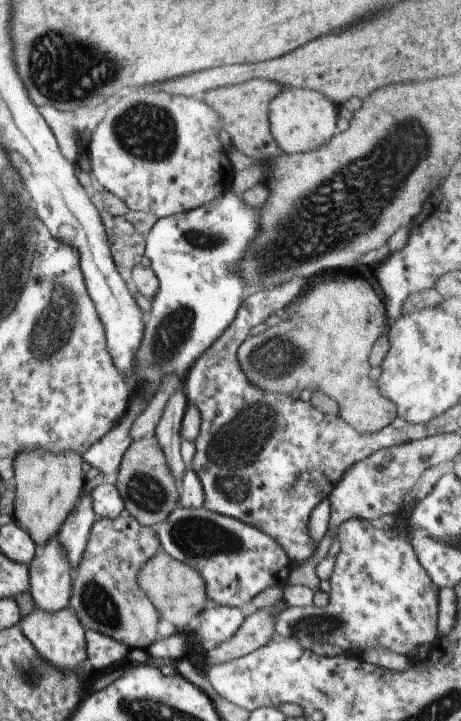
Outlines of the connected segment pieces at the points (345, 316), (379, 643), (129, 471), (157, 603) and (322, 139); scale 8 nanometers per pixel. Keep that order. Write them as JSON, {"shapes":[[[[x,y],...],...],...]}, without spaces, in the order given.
{"shapes":[[[[364,278],[358,280],[336,280],[312,287],[298,302],[295,312],[287,320],[267,328],[261,334],[246,338],[238,348],[238,362],[248,382],[260,390],[290,395],[292,392],[320,392],[335,400],[339,406],[339,416],[360,434],[375,433],[392,424],[398,417],[396,404],[380,396],[378,380],[369,377],[372,366],[370,354],[378,338],[386,330],[385,306],[378,296],[378,290]]],[[[350,518],[339,526],[337,538],[341,548],[329,578],[331,590],[328,604],[325,607],[313,605],[304,608],[279,604],[274,617],[268,620],[276,628],[276,636],[298,638],[307,647],[313,643],[330,642],[346,652],[354,648],[362,653],[368,648],[386,648],[407,656],[419,646],[430,645],[438,639],[439,588],[418,562],[416,552],[410,544],[411,537],[402,534],[394,536],[392,527],[383,529],[375,521]]],[[[154,432],[144,435],[141,440],[132,442],[132,446],[126,450],[115,485],[123,498],[125,510],[144,526],[149,527],[152,524],[159,526],[178,506],[179,486],[168,468],[166,456]]],[[[166,551],[156,552],[138,572],[138,586],[158,610],[160,618],[174,624],[179,631],[191,631],[197,617],[210,605],[206,596],[206,582],[194,568],[172,558]]],[[[294,87],[284,88],[270,103],[269,112],[270,130],[279,150],[298,154],[324,148],[338,132],[338,110],[339,106],[320,92]]]]}

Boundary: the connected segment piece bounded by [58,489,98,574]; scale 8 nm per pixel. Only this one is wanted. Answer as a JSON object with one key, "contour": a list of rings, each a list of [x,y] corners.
{"contour":[[[94,489],[78,498],[58,533],[58,544],[64,548],[73,574],[77,572],[82,554],[86,550],[92,524],[98,518],[92,508],[92,492]]]}

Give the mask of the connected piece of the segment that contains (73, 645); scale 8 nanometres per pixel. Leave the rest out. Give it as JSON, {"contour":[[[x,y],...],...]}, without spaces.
{"contour":[[[35,607],[27,616],[19,621],[22,634],[32,642],[36,652],[46,658],[50,666],[54,666],[58,672],[78,672],[87,658],[84,626],[78,620],[78,616],[72,614],[69,608],[60,608],[56,612],[42,612]]]}

